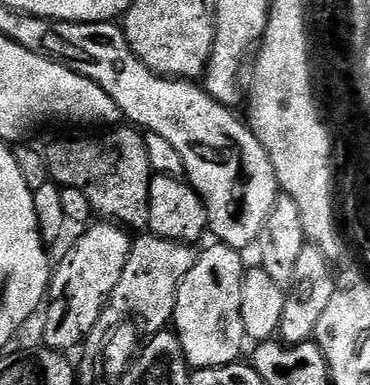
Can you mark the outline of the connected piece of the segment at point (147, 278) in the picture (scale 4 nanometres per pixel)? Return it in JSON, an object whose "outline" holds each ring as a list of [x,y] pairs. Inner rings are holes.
{"outline":[[[152,235],[141,236],[145,237],[133,241],[127,255],[127,267],[123,267],[123,275],[119,275],[119,283],[111,298],[111,313],[113,309],[114,315],[121,317],[117,319],[132,319],[142,330],[145,328],[153,333],[149,335],[157,335],[164,325],[172,322],[179,283],[183,283],[187,271],[191,271],[195,253],[189,250],[192,248],[188,244],[179,241]]]}

